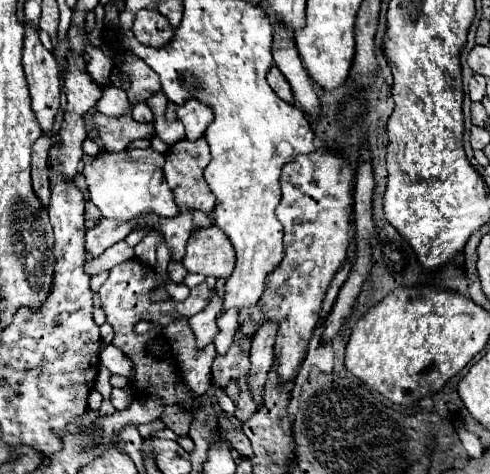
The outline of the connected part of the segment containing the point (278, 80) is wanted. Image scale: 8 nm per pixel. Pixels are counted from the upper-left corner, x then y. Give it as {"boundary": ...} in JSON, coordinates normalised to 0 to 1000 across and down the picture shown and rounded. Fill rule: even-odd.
{"boundary":[[[557,139],[557,143],[549,148],[549,156],[545,156],[545,173],[549,173],[549,181],[557,186],[557,194],[561,194],[573,211],[582,211],[586,219],[598,219],[594,186],[590,186],[590,177],[586,177],[582,160],[573,156],[573,148],[565,148],[565,143]]]}

